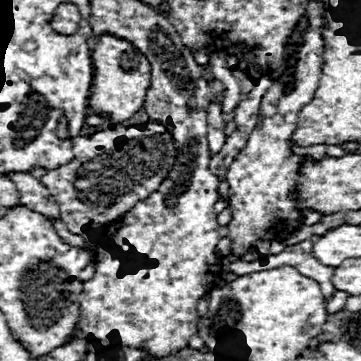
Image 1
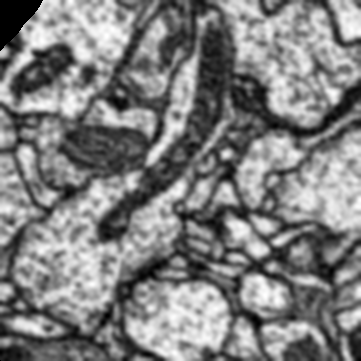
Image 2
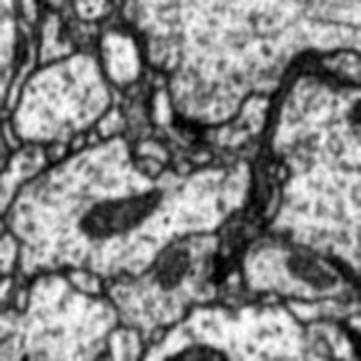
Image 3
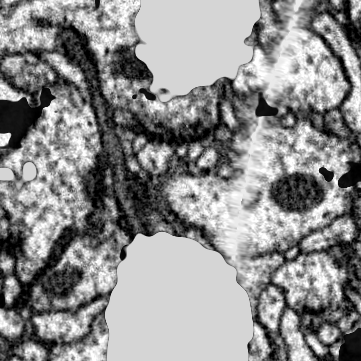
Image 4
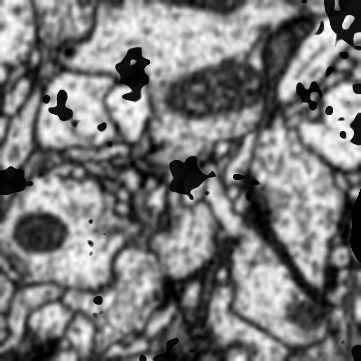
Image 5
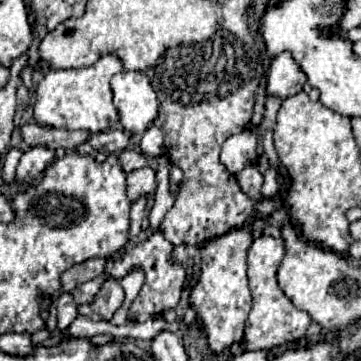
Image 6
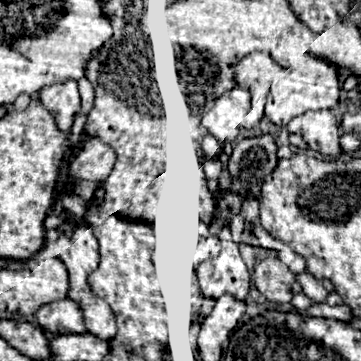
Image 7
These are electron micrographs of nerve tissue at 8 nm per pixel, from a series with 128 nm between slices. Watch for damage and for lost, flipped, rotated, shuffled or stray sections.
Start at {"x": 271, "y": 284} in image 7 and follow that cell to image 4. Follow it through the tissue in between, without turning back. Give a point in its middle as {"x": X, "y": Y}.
{"x": 272, "y": 305}

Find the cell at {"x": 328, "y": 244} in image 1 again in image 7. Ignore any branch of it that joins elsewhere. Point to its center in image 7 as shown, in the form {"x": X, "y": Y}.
{"x": 227, "y": 121}

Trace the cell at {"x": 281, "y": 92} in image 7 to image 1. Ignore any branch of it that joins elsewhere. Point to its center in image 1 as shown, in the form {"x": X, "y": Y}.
{"x": 265, "y": 320}

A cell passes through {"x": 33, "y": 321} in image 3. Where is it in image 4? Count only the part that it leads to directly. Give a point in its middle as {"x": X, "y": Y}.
{"x": 314, "y": 285}

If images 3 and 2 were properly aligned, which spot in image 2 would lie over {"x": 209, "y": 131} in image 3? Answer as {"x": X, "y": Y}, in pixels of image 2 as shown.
{"x": 240, "y": 172}

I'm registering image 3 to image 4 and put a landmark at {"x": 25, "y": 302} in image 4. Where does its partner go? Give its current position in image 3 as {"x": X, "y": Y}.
{"x": 360, "y": 295}

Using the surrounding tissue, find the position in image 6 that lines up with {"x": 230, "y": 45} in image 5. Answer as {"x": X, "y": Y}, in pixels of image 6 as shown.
{"x": 230, "y": 24}

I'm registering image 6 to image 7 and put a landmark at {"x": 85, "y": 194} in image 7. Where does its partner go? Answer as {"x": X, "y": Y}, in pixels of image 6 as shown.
{"x": 245, "y": 185}

